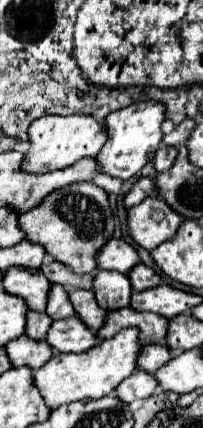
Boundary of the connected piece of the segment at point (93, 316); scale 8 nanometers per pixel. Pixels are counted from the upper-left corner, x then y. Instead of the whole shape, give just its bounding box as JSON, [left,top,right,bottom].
[66,289,106,331]

